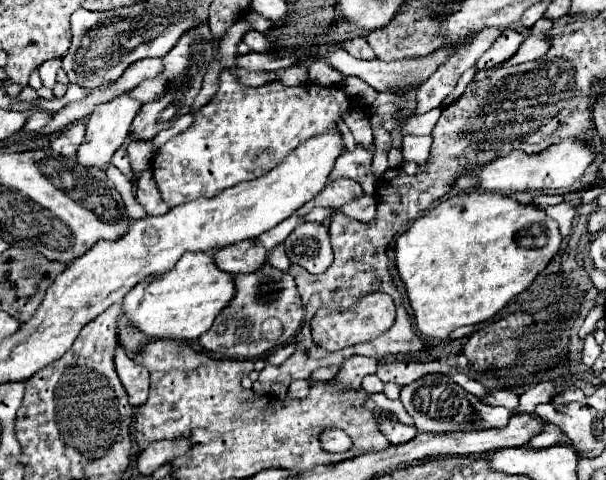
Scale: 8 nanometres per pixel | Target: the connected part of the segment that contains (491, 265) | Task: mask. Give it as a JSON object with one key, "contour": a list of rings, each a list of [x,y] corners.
{"contour":[[[461,192],[443,200],[431,212],[417,218],[393,246],[395,266],[405,286],[419,334],[433,340],[445,340],[459,326],[489,320],[535,280],[535,276],[559,252],[561,240],[555,220],[547,218],[543,210],[531,204],[519,204],[509,196]]]}

